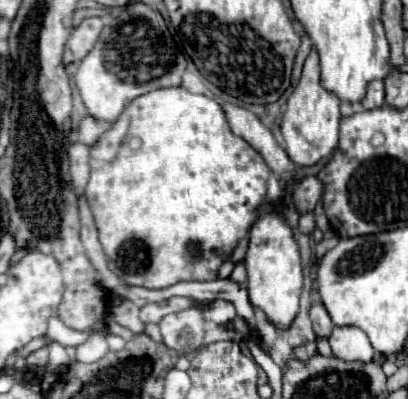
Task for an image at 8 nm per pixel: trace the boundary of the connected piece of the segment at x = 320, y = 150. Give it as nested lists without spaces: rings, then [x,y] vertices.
[[[312,49],[304,61],[302,77],[288,97],[288,107],[282,115],[282,137],[286,145],[286,153],[290,161],[298,167],[316,165],[320,159],[328,157],[338,145],[338,125],[340,125],[340,97],[326,91],[320,85],[320,67],[318,67],[318,53]]]

